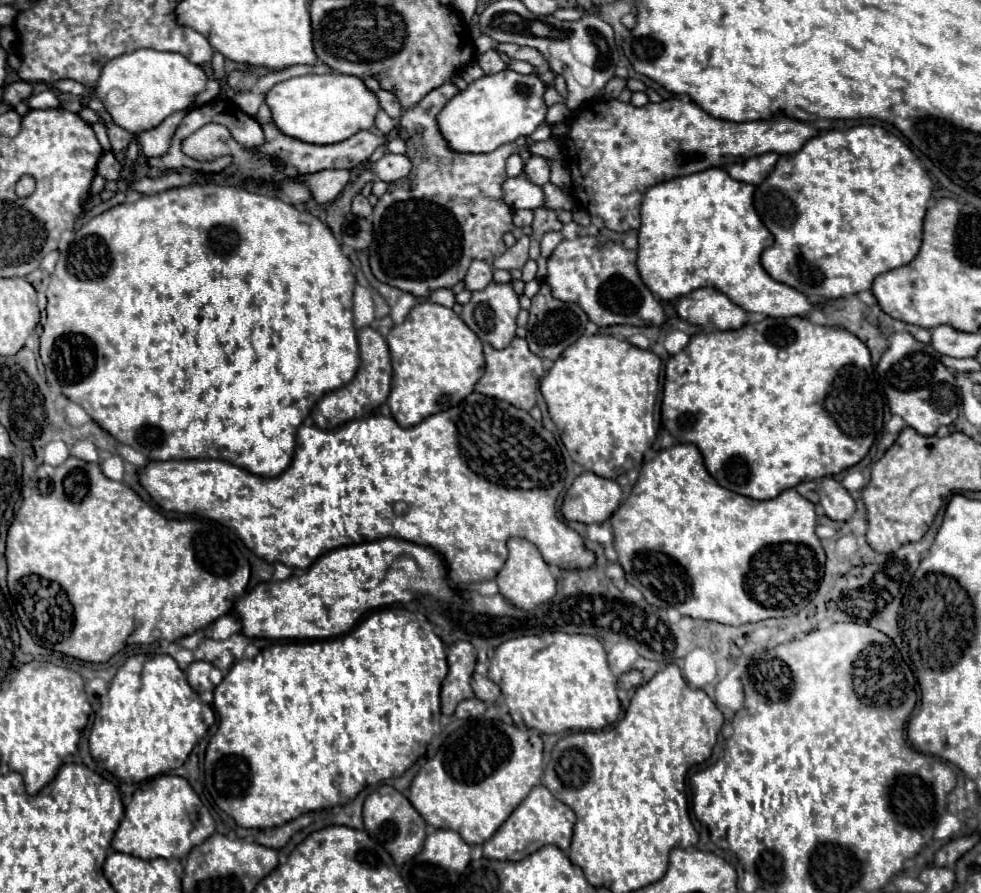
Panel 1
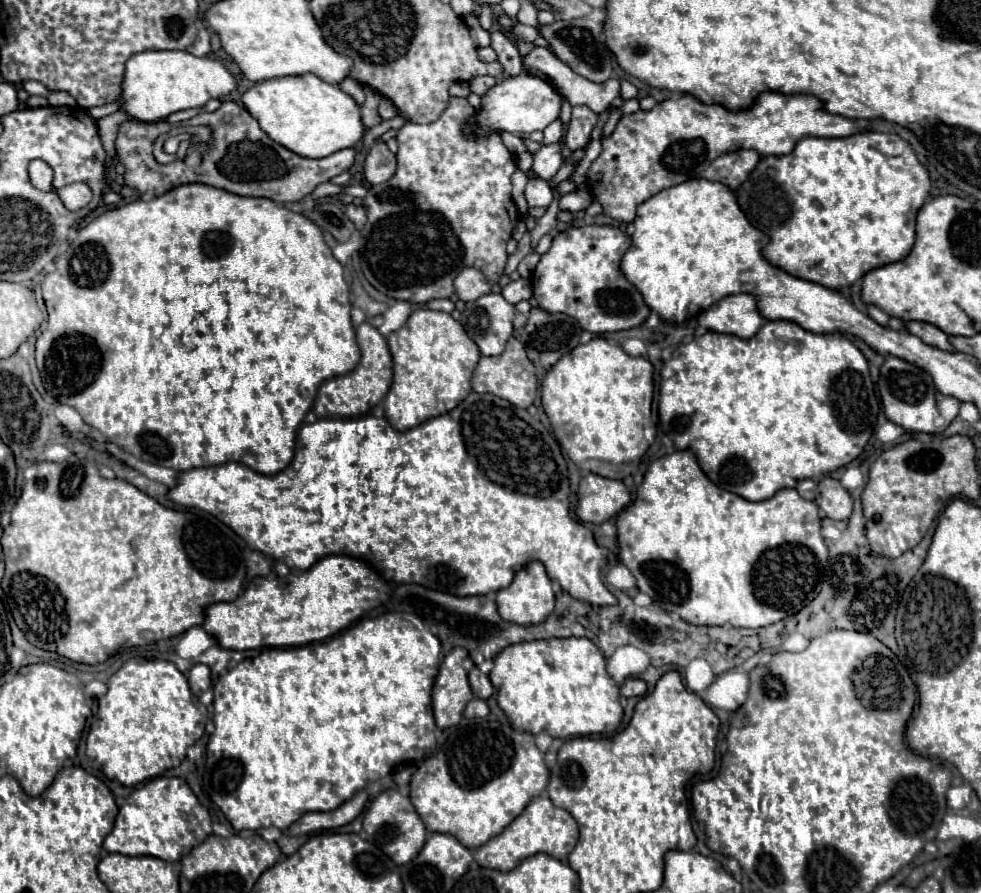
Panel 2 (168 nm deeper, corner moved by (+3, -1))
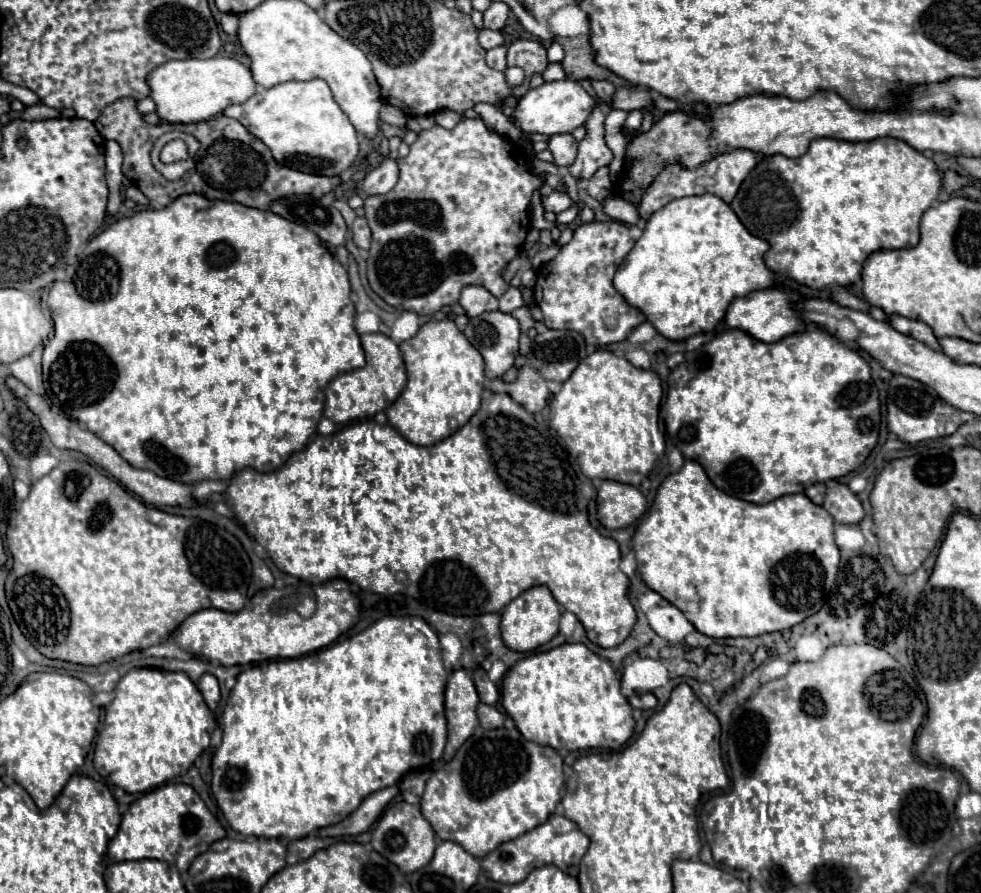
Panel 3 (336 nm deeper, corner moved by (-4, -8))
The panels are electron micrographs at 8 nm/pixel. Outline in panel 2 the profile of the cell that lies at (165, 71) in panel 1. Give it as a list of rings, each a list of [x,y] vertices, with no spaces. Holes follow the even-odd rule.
[[[142,51],[128,59],[122,83],[122,109],[144,123],[166,119],[170,113],[202,107],[208,99],[226,97],[236,89],[234,75],[210,57],[194,57],[188,51]]]

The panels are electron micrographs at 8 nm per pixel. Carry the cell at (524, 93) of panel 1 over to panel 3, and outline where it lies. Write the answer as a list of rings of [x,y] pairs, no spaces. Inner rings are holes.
[[[559,80],[559,82],[549,82],[539,88],[531,88],[525,96],[519,98],[513,118],[515,124],[525,134],[543,134],[543,136],[555,136],[555,134],[569,134],[577,126],[583,126],[589,112],[593,108],[593,98],[575,82],[575,80]]]

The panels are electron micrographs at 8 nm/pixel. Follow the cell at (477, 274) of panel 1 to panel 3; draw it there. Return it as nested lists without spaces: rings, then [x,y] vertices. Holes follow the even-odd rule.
[[[465,286],[459,304],[465,308],[467,316],[479,316],[487,310],[497,310],[497,298],[483,286]]]

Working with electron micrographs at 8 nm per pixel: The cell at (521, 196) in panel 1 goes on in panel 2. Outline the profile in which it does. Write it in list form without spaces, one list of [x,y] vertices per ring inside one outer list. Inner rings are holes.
[[[530,177],[528,187],[526,187],[526,199],[530,207],[548,207],[554,199],[552,187],[538,177]]]

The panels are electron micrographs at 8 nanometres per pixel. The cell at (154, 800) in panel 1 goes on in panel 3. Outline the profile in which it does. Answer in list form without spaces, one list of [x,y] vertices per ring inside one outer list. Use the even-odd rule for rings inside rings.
[[[163,784],[135,800],[123,814],[117,836],[109,842],[107,858],[111,862],[155,858],[175,864],[185,872],[195,856],[203,854],[211,842],[225,838],[223,826],[215,820],[199,794],[187,784]]]

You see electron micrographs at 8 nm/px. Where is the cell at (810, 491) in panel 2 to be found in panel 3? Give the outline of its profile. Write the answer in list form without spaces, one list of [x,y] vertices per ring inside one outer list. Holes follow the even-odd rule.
[[[811,484],[805,488],[805,496],[813,502],[813,504],[823,504],[823,496],[825,496],[825,484]]]

